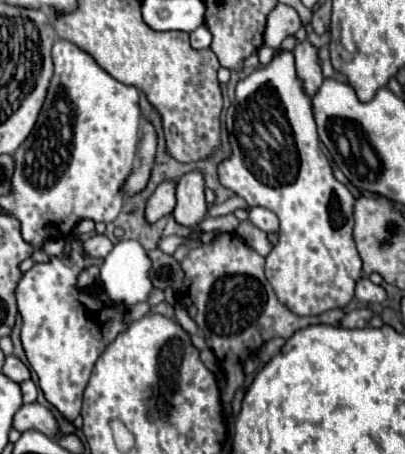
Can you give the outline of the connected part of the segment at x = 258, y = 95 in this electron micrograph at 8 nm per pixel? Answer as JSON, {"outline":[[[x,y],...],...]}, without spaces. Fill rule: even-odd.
{"outline":[[[276,51],[268,65],[238,81],[236,97],[226,113],[226,129],[230,135],[232,155],[218,165],[220,183],[232,189],[250,207],[266,207],[280,219],[278,243],[266,257],[266,277],[278,301],[296,315],[322,315],[324,311],[346,307],[354,297],[356,281],[362,277],[362,259],[352,237],[352,209],[356,199],[344,183],[336,181],[330,161],[320,149],[312,117],[312,101],[304,91],[304,83],[296,75],[292,51]]]}

